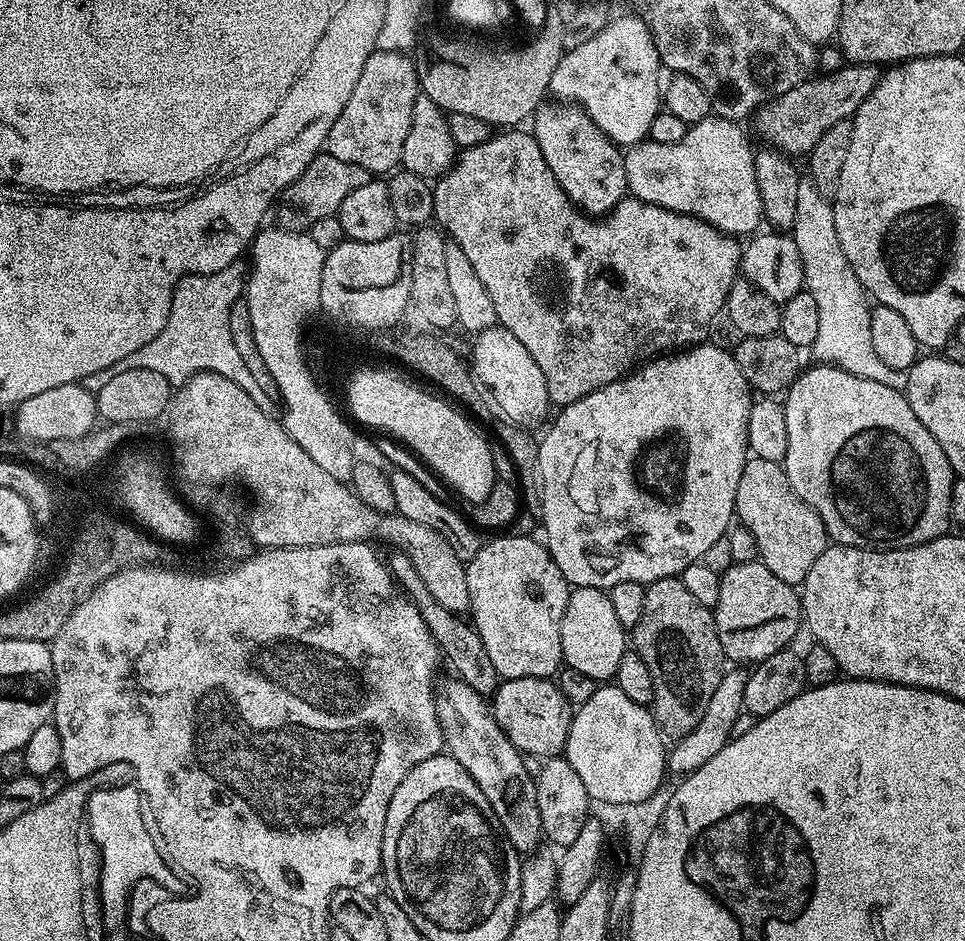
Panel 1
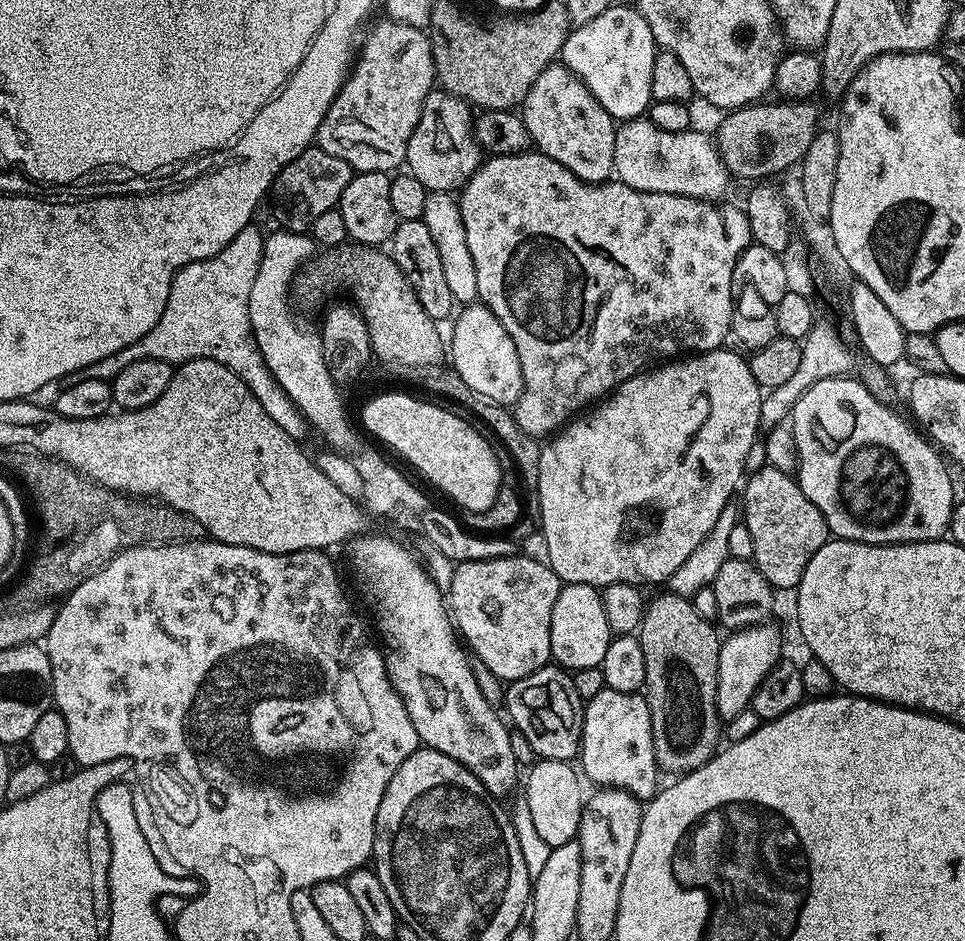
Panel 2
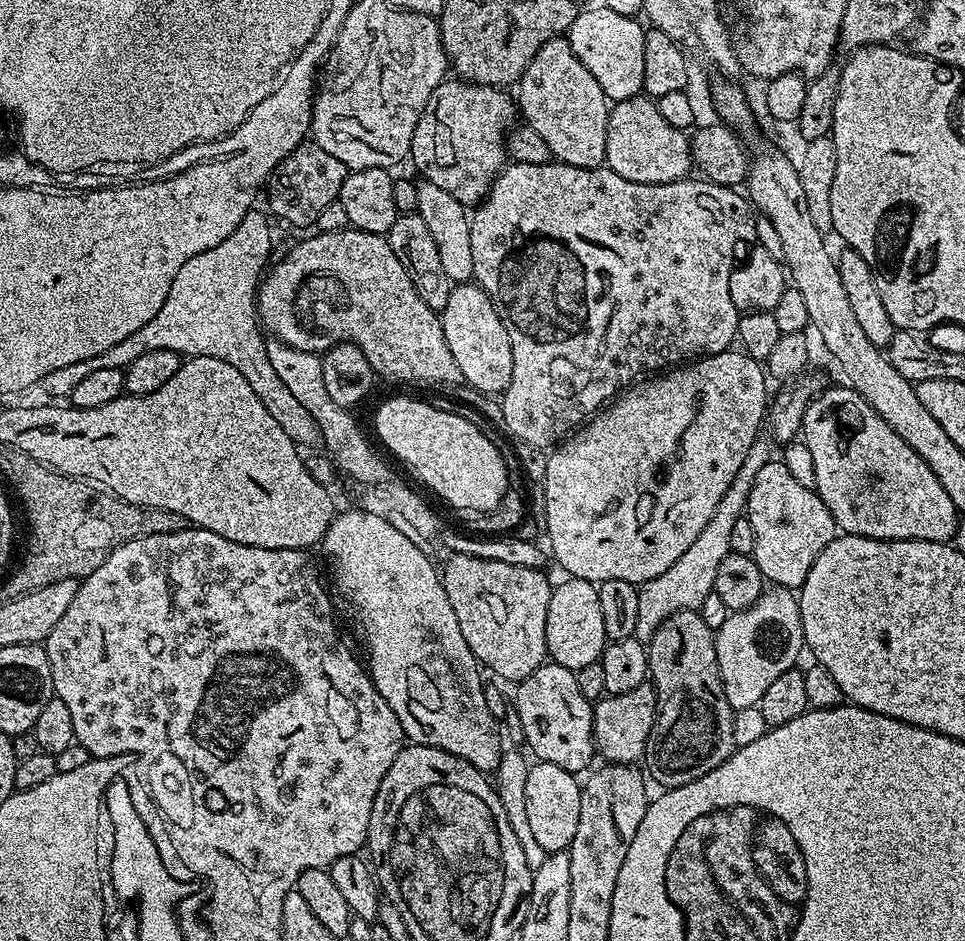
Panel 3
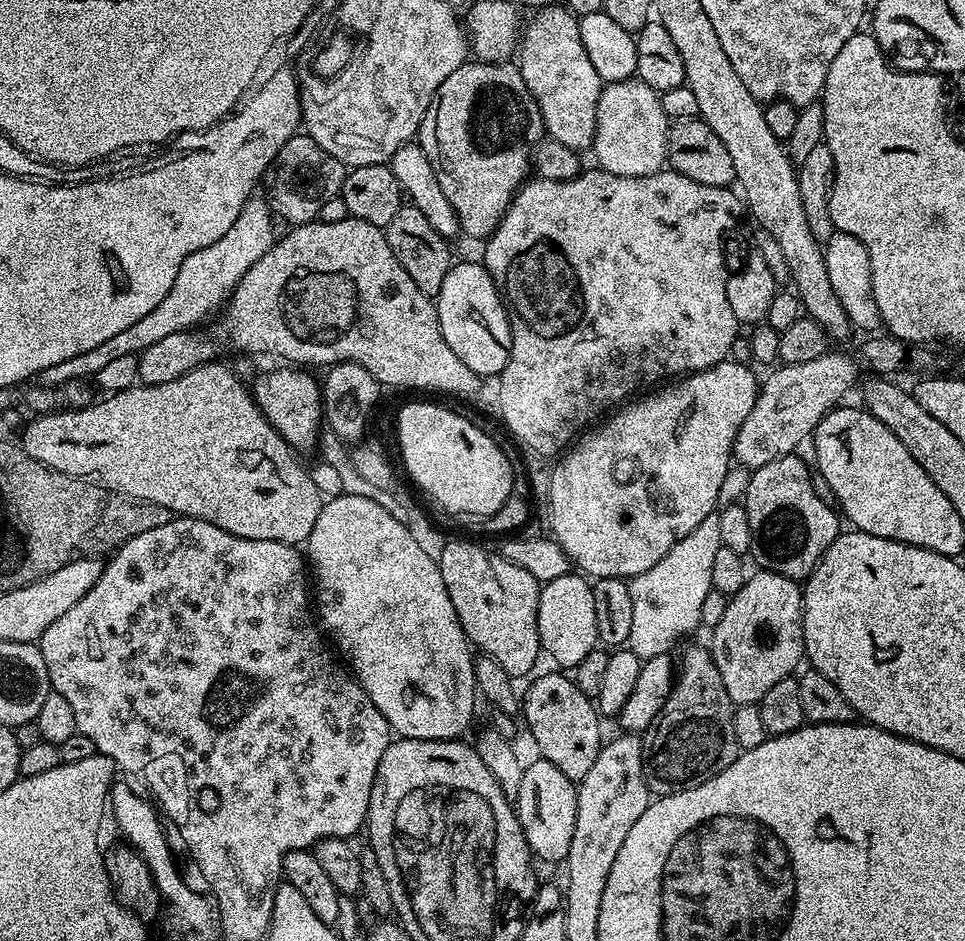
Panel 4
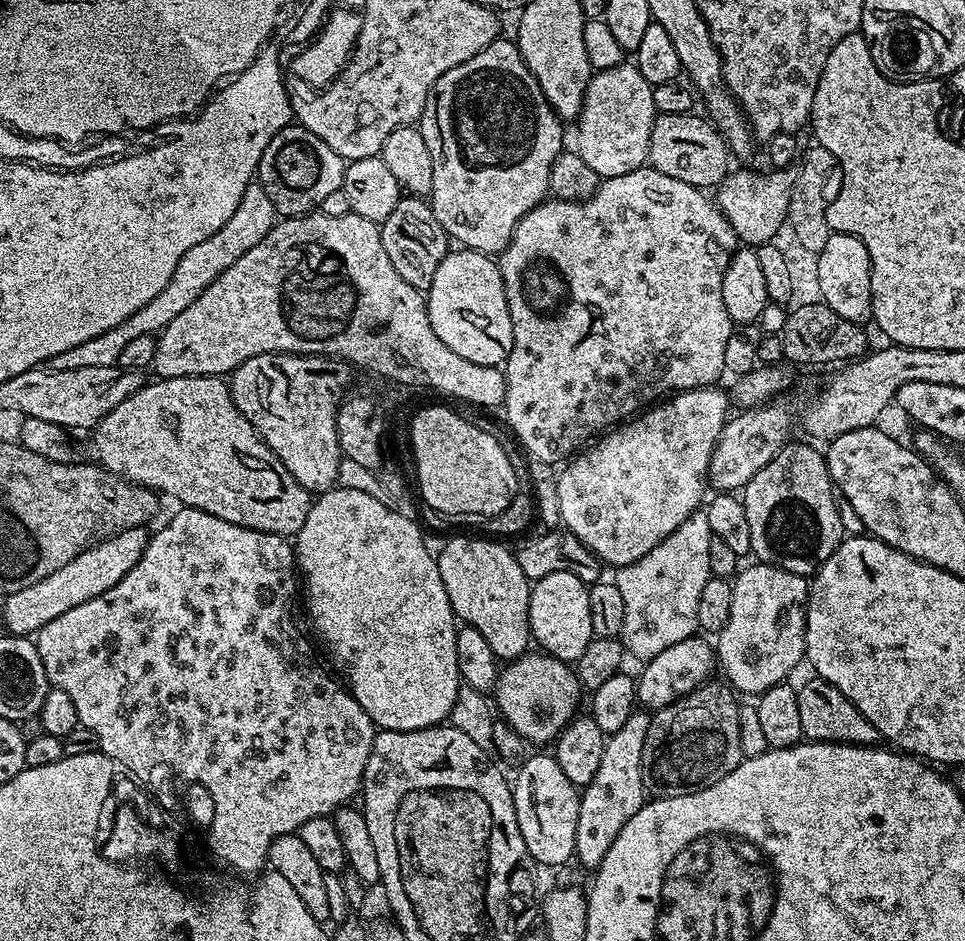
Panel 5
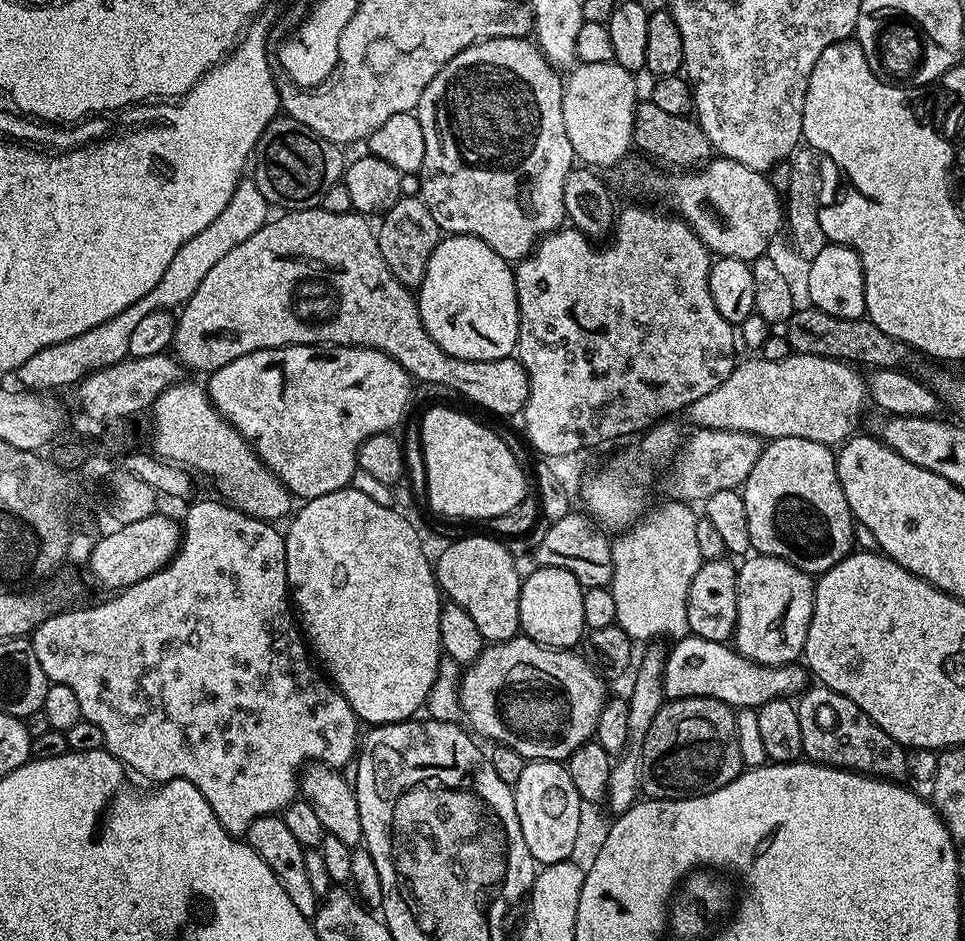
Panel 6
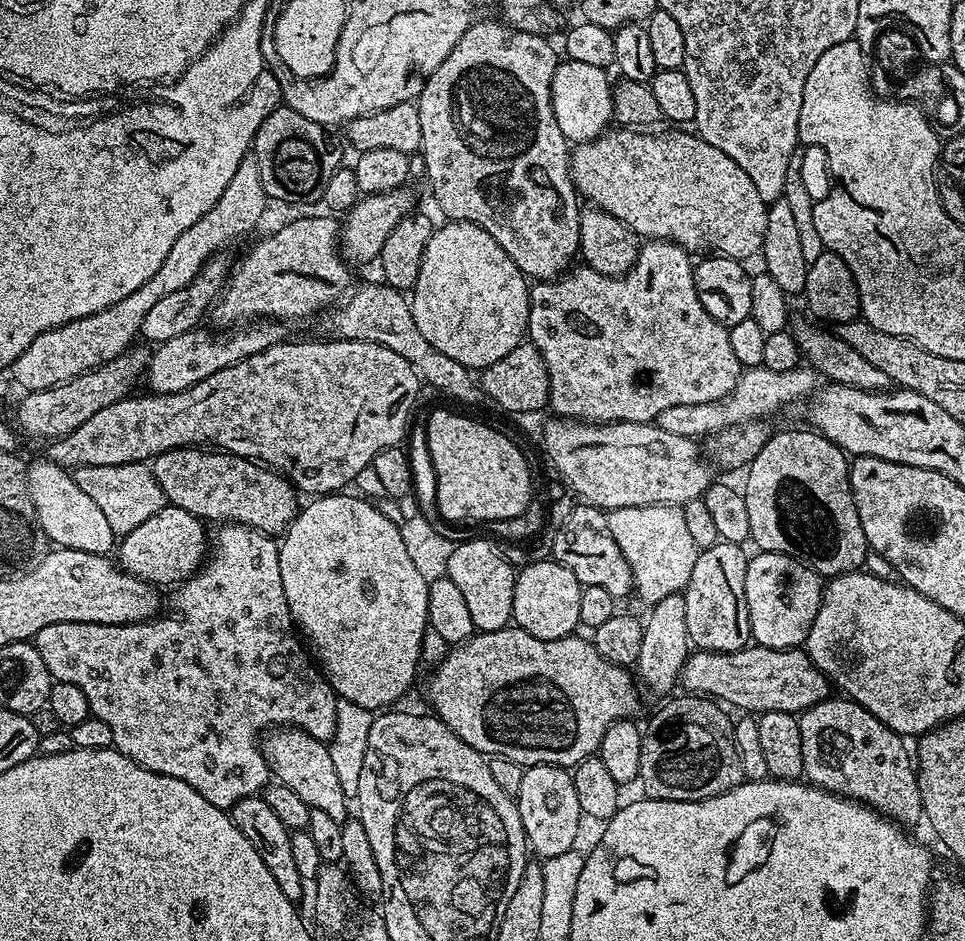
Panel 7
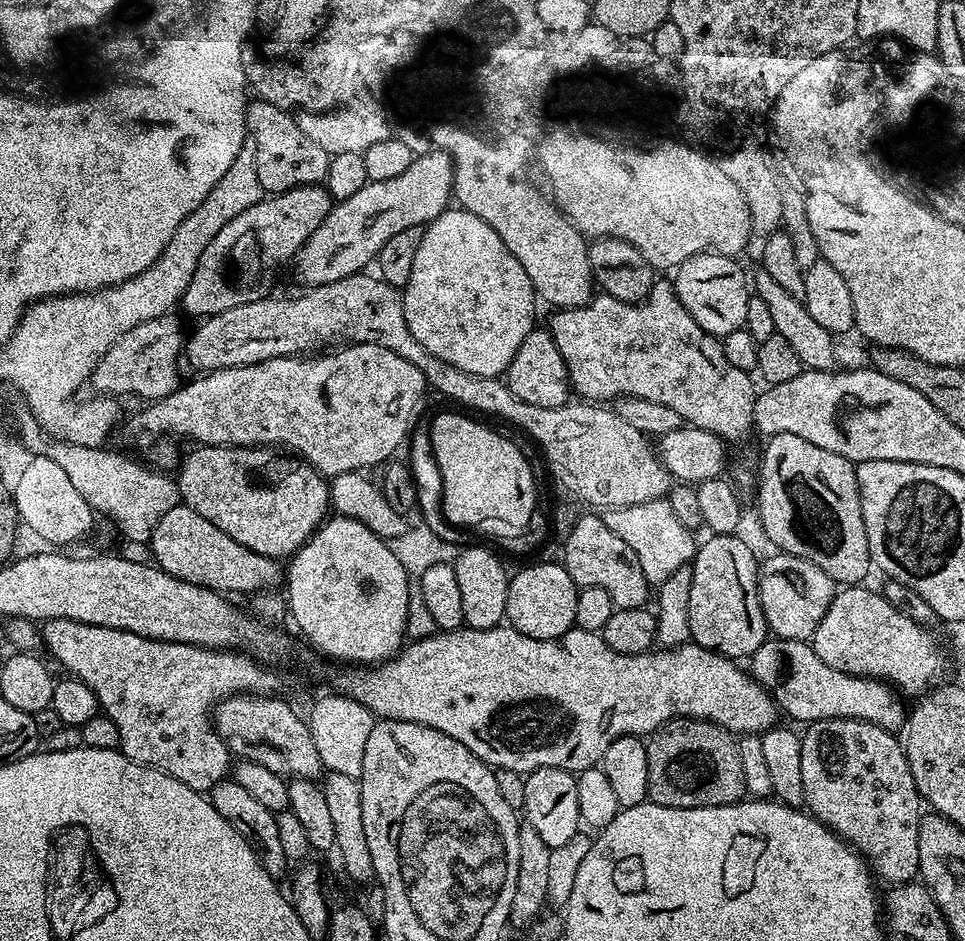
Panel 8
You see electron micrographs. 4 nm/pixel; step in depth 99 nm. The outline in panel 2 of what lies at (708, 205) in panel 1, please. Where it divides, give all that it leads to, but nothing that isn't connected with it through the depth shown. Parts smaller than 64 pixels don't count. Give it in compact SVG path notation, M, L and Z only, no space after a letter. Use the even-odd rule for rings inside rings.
M647 118L625 120L616 129L614 142L615 175L619 183L639 192L678 194L695 200L719 201L728 188L730 173L718 144L711 135L689 130L658 130Z

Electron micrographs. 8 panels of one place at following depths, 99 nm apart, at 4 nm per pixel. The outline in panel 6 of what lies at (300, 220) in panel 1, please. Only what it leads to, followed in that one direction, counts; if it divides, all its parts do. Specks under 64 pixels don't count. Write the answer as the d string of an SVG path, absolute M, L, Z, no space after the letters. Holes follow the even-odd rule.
M287 114L277 115L264 127L254 151L254 179L258 190L262 190L269 205L276 207L277 204L280 210L315 208L330 186L341 183L346 159L340 152L343 152L341 145L331 144L326 138L314 134L310 126L302 126L302 122Z

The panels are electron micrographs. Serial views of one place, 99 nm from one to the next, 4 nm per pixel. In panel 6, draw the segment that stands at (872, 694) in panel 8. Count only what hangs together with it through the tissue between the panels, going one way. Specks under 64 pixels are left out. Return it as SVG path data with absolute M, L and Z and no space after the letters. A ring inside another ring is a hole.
M691 634L673 644L664 658L664 694L668 700L705 696L718 698L734 710L757 709L771 700L799 697L810 684L809 673L799 663L766 666L747 660L727 643Z

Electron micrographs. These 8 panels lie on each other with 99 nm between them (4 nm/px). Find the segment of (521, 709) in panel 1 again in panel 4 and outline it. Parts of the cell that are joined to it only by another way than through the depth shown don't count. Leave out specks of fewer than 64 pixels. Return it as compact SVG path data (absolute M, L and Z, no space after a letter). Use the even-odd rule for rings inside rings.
M552 670L540 676L522 696L522 717L528 723L528 732L536 743L541 757L550 761L566 778L579 782L594 766L602 747L600 740L600 723L602 717L594 703L593 697L578 690L575 679L560 670Z

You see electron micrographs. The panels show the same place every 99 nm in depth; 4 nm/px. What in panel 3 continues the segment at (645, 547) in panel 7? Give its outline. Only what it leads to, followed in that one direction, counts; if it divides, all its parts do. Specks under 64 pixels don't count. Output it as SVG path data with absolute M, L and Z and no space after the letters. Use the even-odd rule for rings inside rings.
M764 434L757 436L750 446L750 450L742 462L742 467L739 468L738 474L734 474L734 482L730 486L730 490L726 490L726 494L722 494L722 502L718 502L718 510L714 514L714 518L710 518L710 522L706 522L706 527L702 529L702 534L698 534L698 538L694 538L690 550L686 550L686 554L682 554L682 558L678 558L678 562L674 562L674 566L670 566L670 570L666 570L666 574L658 574L658 578L639 585L636 639L646 642L654 634L654 630L658 630L660 623L666 618L670 618L670 614L699 609L706 594L712 592L714 578L718 575L718 566L721 564L722 558L726 558L726 554L732 551L730 534L734 522L738 522L745 515L750 490L754 486L754 478L758 478L758 470L762 470L762 466L766 466L768 461L773 459L774 452L768 445L770 440L766 436Z

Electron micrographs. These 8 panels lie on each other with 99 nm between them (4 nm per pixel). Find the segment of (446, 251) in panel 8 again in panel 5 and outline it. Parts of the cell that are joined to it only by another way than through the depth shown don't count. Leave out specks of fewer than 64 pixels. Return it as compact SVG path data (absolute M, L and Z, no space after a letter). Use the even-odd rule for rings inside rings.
M463 246L449 251L434 273L434 282L430 282L426 299L434 334L438 334L438 338L442 338L442 342L446 342L454 354L466 358L466 362L478 362L478 366L500 366L507 361L512 349L512 323L500 266L493 257Z

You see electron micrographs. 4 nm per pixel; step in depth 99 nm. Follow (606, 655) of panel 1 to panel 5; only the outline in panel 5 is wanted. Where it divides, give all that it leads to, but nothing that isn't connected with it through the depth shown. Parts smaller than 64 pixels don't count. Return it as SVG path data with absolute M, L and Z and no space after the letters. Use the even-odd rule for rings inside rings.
M551 572L546 578L535 581L530 588L528 621L532 640L541 653L556 660L574 662L582 658L582 650L590 646L594 638L590 626L589 585L569 572Z

